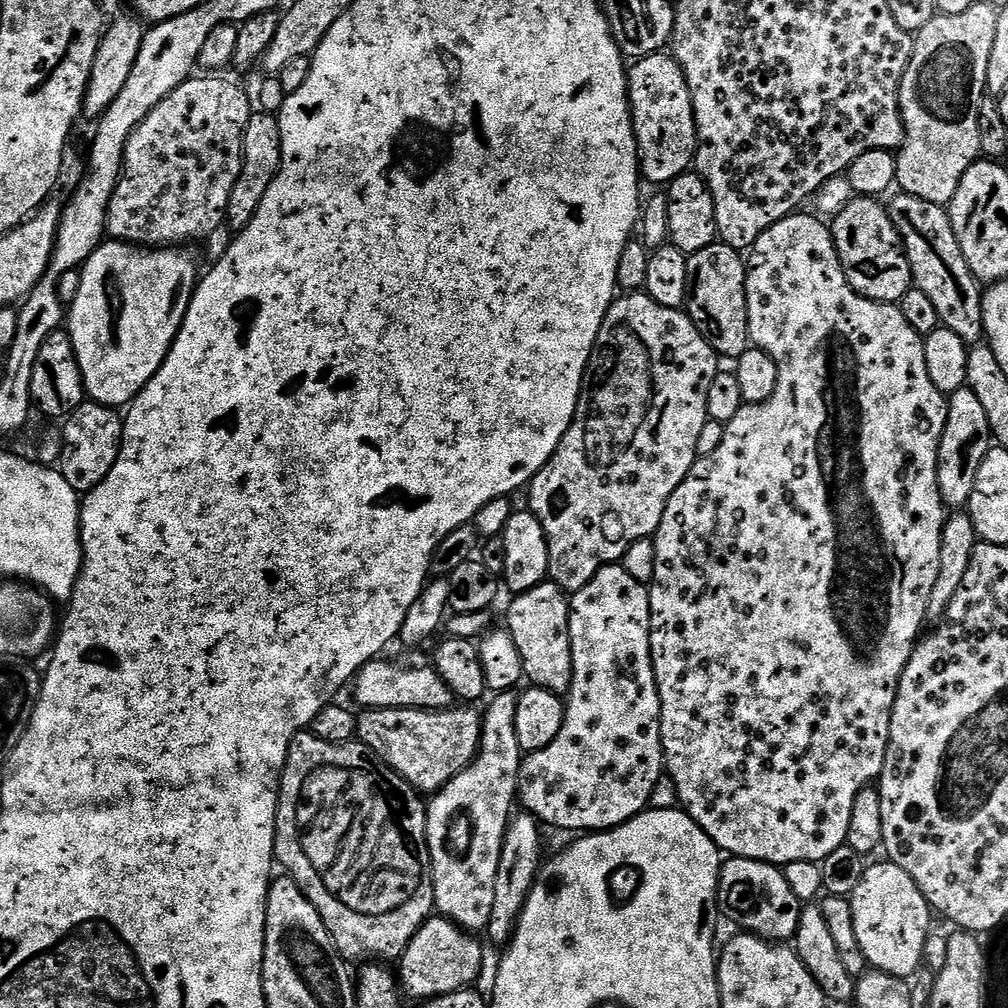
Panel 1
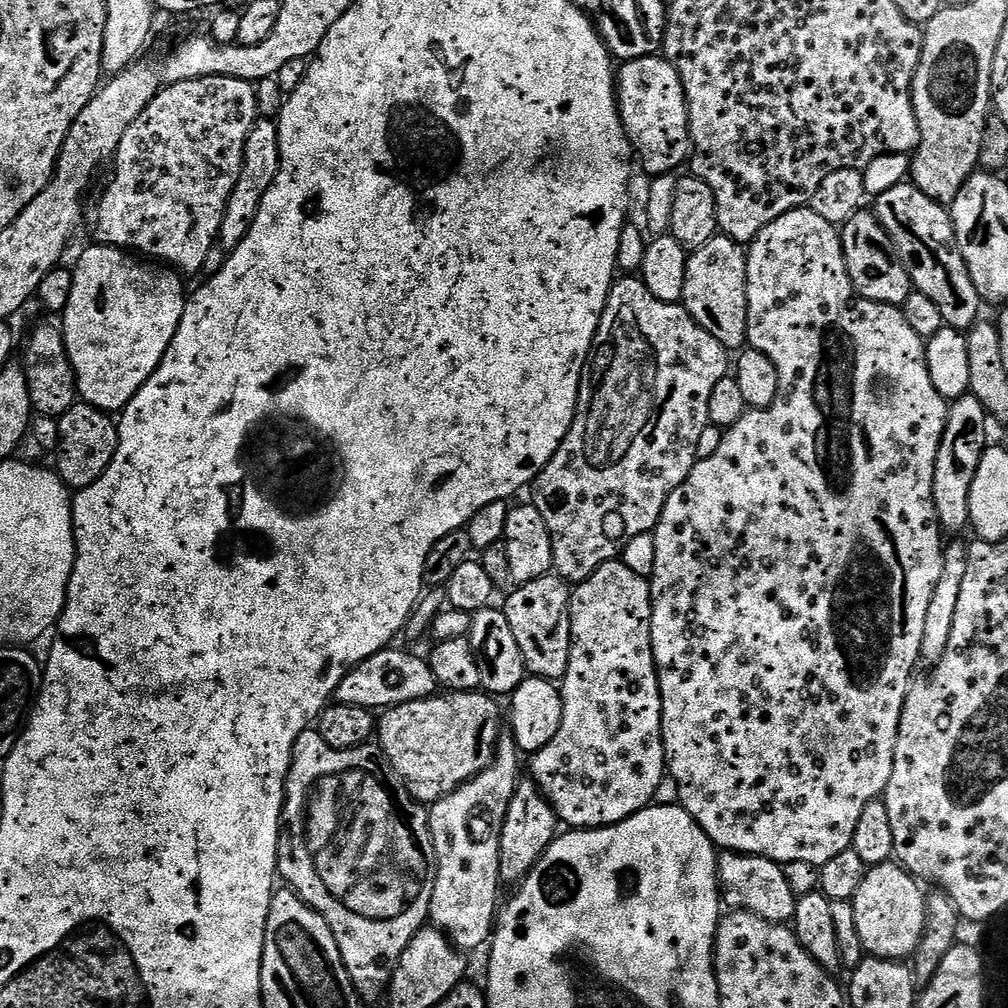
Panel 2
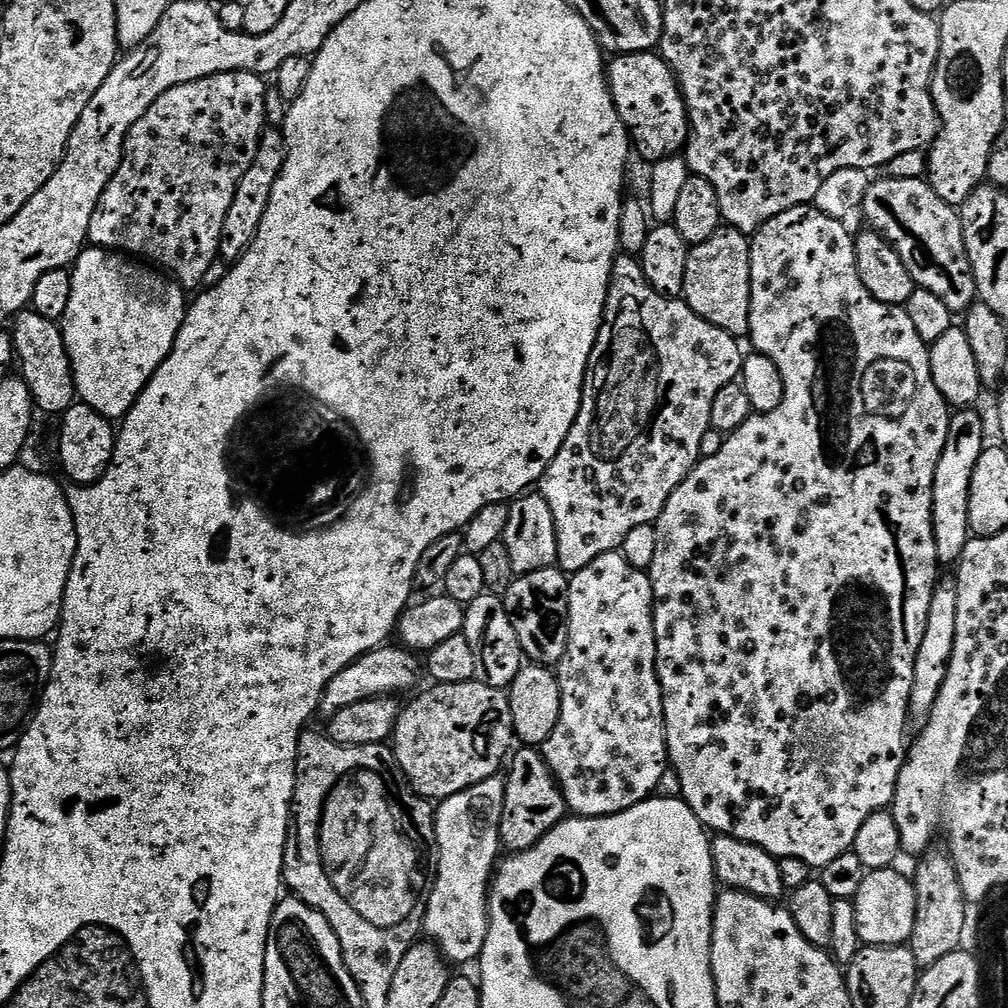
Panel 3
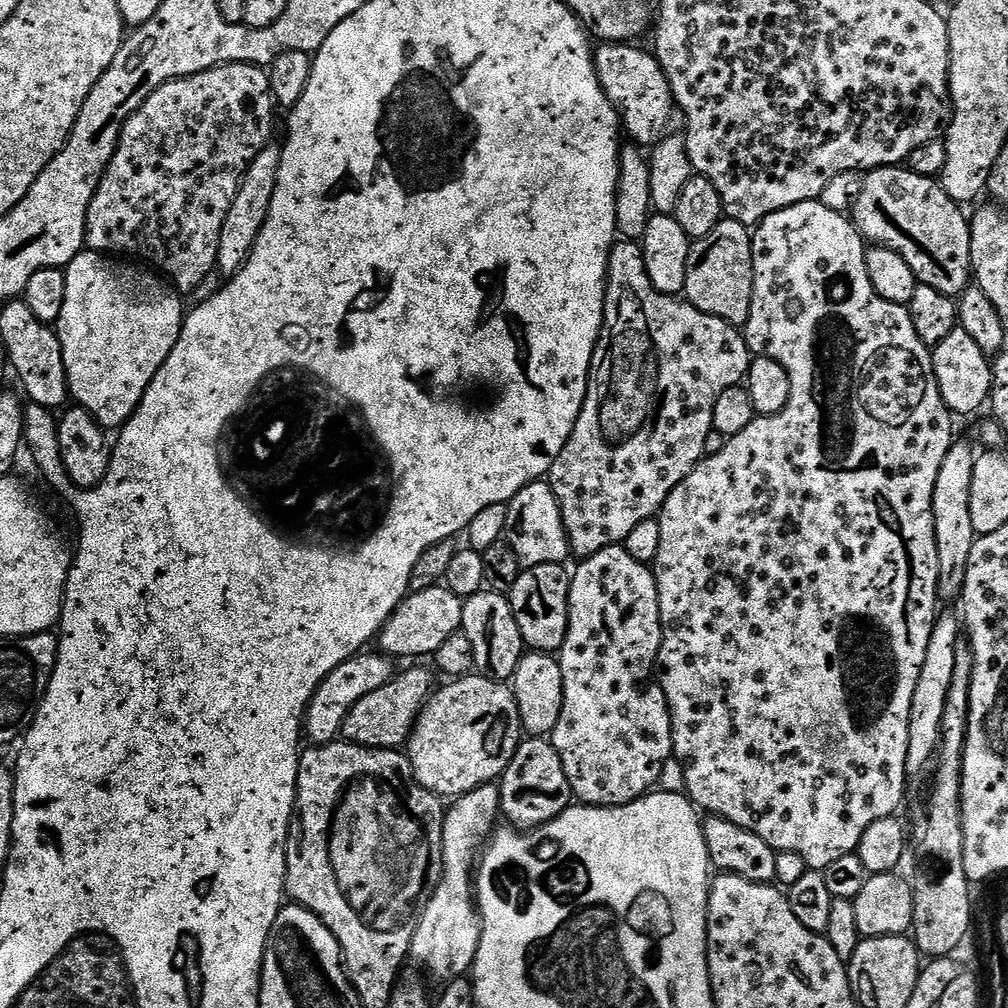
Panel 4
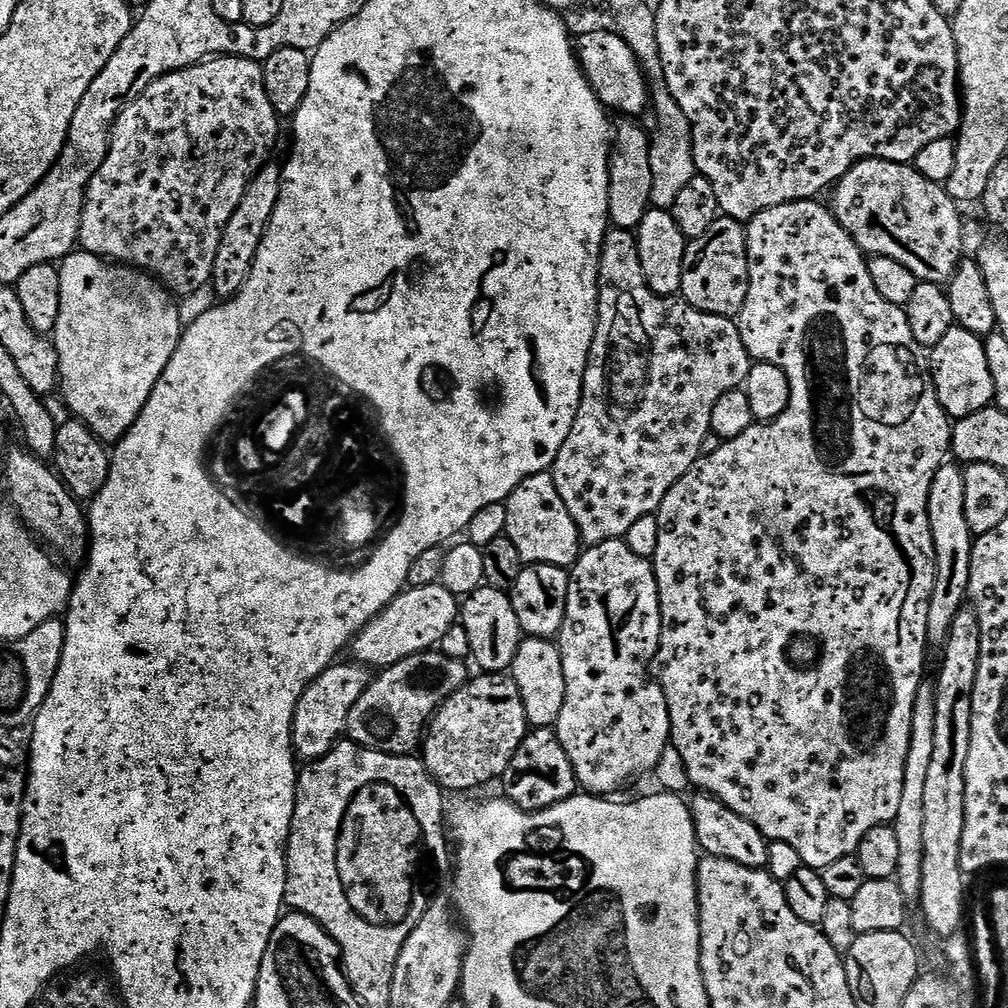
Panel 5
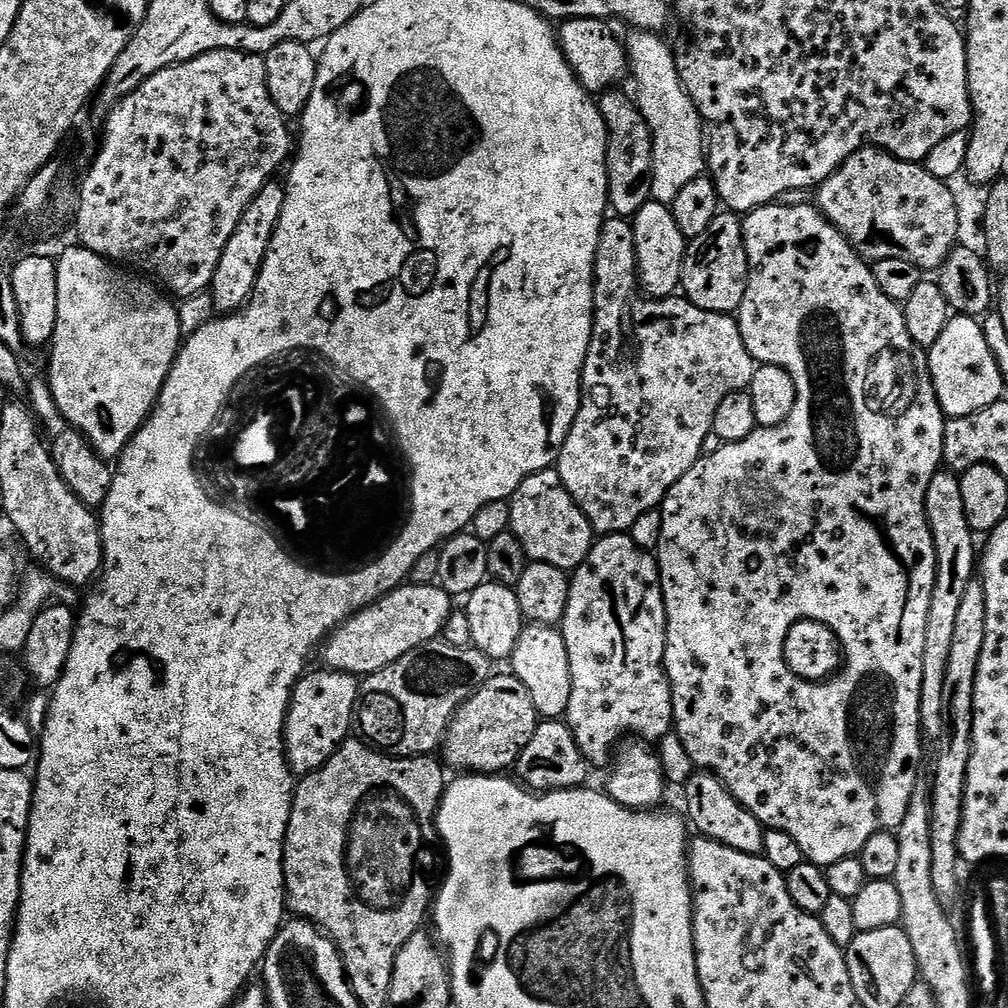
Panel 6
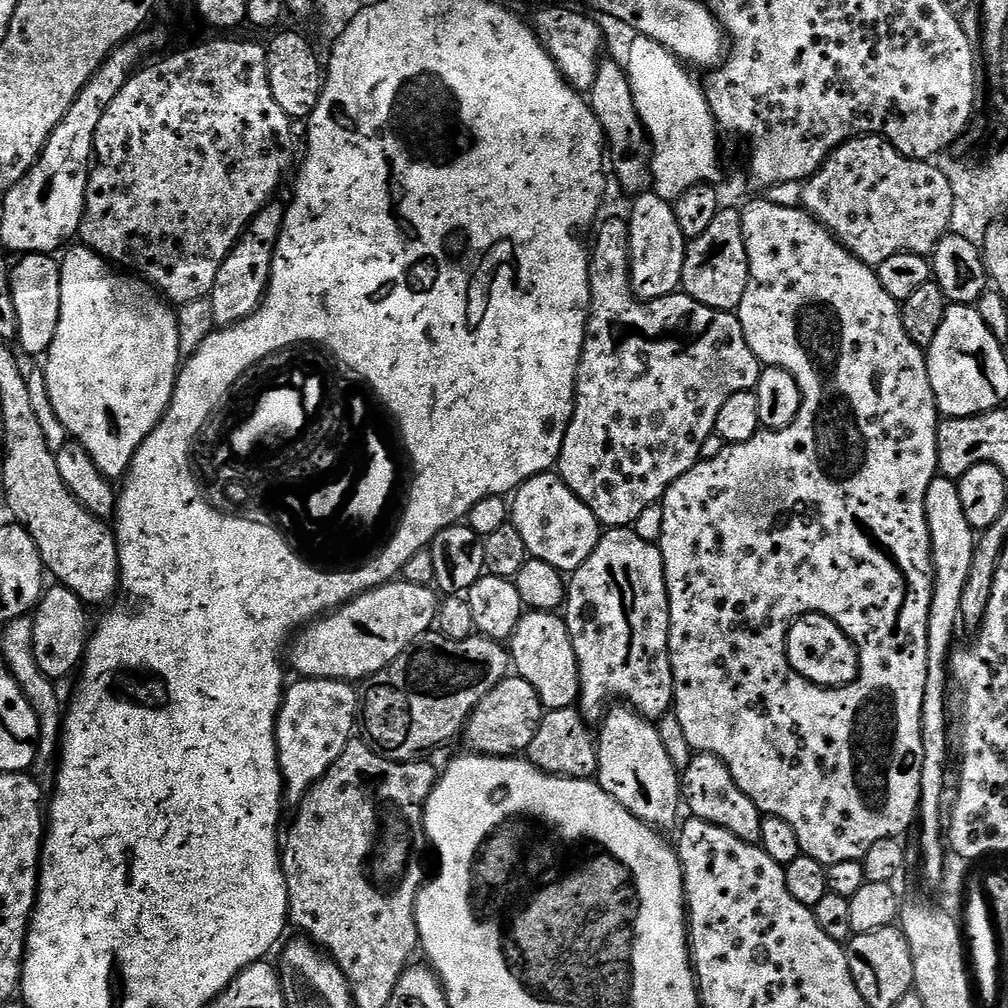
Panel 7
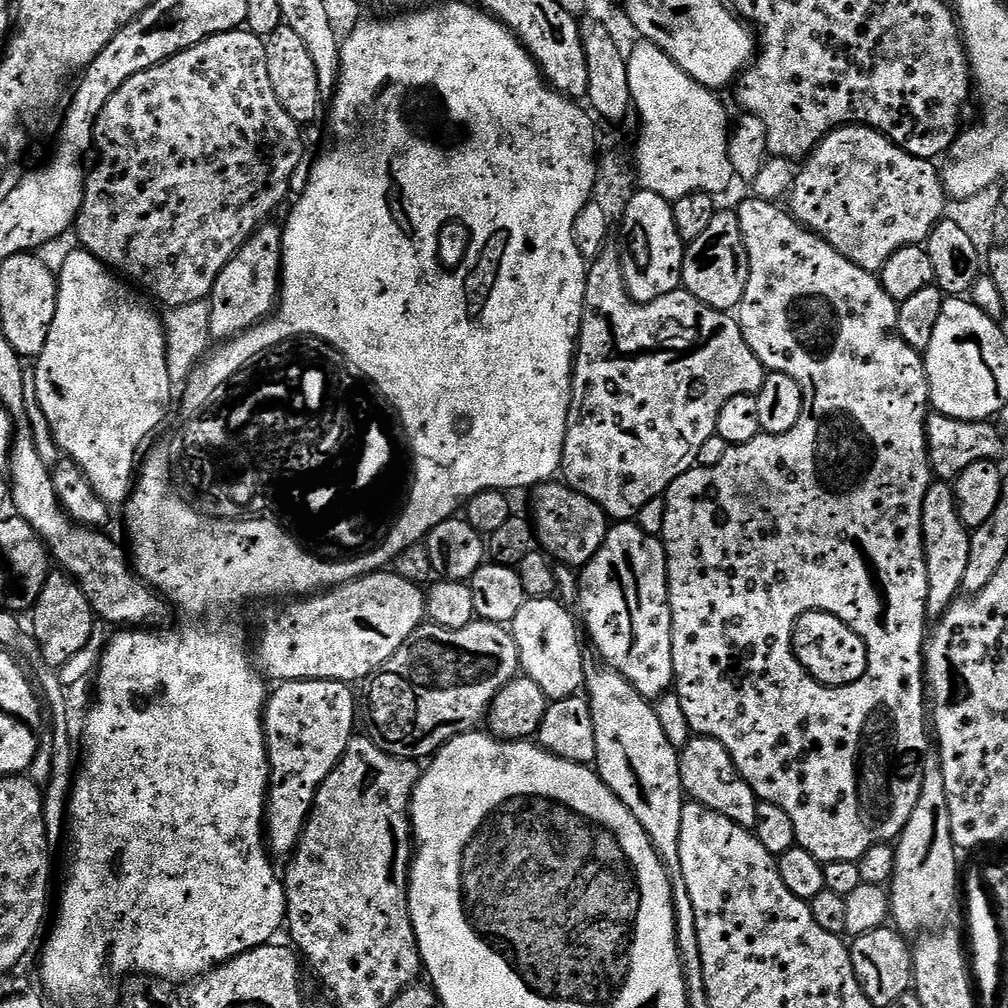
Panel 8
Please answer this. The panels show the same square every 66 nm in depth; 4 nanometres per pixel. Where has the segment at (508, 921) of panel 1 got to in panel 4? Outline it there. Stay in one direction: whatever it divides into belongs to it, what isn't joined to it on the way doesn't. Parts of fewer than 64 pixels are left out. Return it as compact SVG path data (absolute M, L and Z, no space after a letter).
M542 736L521 739L510 766L498 781L498 787L503 819L517 830L540 828L574 804L570 778L566 778L562 758L551 739Z

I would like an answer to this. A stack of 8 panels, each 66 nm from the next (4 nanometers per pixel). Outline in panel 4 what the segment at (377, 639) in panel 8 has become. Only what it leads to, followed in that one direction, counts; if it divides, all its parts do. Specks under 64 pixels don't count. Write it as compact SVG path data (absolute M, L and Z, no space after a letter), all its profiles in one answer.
M437 586L430 590L412 592L404 600L394 614L384 624L378 637L378 648L389 658L396 656L428 656L431 657L455 632L461 631L462 610L464 600L449 590L447 586Z

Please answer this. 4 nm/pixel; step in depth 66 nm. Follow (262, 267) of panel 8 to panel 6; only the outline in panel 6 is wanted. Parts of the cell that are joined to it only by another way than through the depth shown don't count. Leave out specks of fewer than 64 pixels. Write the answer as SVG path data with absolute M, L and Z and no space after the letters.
M279 179L269 180L266 186L246 206L246 214L242 214L242 222L230 234L230 242L226 242L226 250L222 250L222 258L218 258L218 270L214 270L212 279L212 307L217 313L237 312L252 297L254 286L258 282L258 274L262 270L262 262L266 258L266 250L270 250L270 242L274 238L274 230L278 226L278 218L282 218L284 205L284 184Z

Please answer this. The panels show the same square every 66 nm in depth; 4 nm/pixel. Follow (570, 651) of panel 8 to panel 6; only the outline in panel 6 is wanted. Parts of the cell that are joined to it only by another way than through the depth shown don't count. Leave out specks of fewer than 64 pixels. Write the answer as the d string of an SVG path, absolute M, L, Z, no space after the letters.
M529 623L518 638L510 657L511 675L516 676L530 690L537 717L546 720L559 720L567 713L572 693L570 678L570 654L566 654L563 631L550 624Z

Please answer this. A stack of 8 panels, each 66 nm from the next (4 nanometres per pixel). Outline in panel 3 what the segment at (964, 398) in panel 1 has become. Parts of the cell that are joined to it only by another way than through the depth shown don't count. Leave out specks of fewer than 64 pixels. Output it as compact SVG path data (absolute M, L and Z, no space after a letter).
M975 407L961 408L951 413L946 434L946 446L942 458L938 458L938 470L934 470L932 487L932 529L936 559L941 565L955 565L970 539L968 515L970 514L970 482L974 478L974 466L985 450L984 420Z

